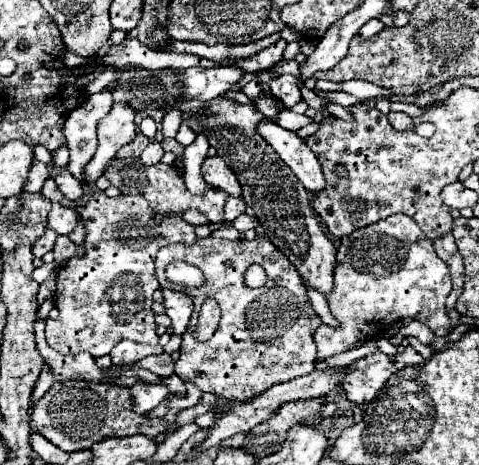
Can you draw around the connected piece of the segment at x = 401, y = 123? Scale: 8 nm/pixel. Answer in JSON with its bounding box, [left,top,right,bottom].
[389,112,413,130]

